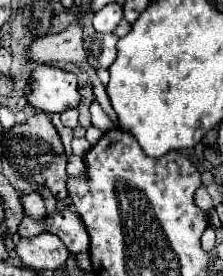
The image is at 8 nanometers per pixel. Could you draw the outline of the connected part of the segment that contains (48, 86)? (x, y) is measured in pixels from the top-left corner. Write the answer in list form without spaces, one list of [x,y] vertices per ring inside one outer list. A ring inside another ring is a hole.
[[[39,66],[31,76],[27,100],[33,108],[47,114],[75,108],[81,102],[77,76],[63,68]]]

